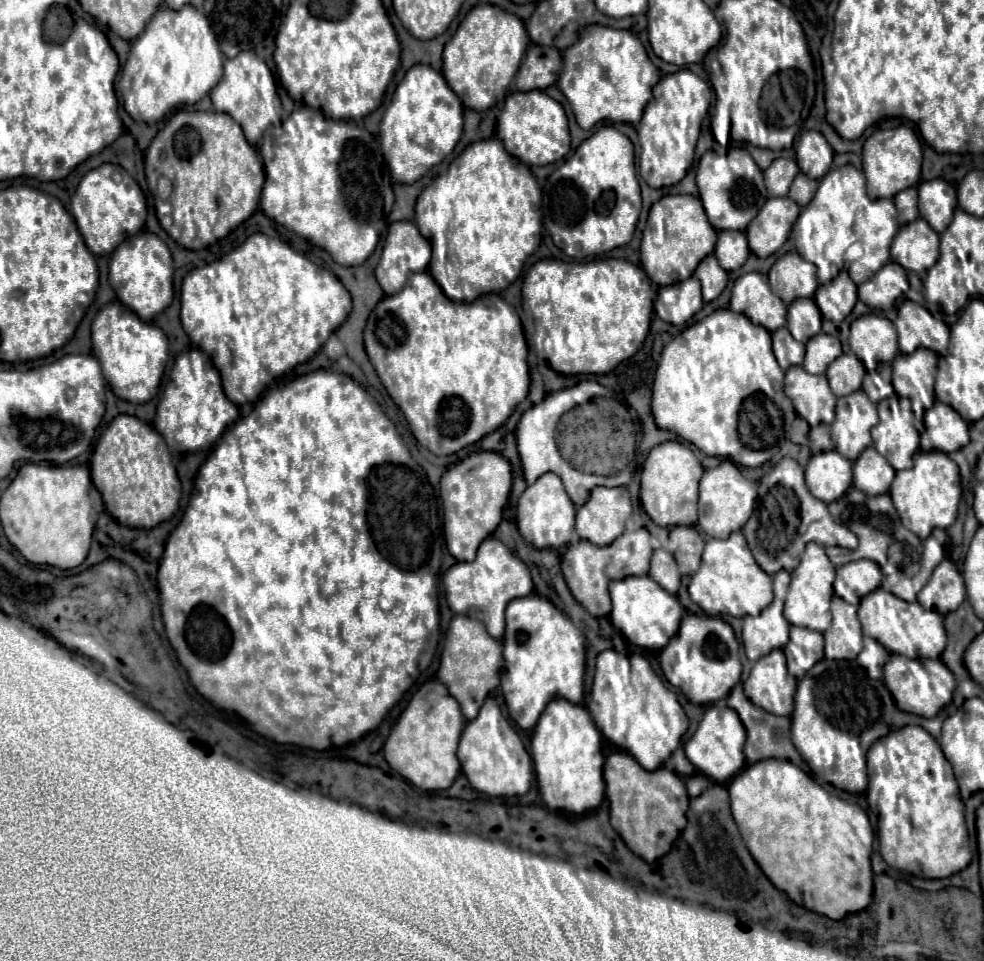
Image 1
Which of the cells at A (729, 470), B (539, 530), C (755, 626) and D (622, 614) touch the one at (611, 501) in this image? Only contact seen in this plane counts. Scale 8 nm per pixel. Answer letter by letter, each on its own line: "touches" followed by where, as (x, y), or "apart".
A: apart
B: touches (574, 522)
C: apart
D: apart

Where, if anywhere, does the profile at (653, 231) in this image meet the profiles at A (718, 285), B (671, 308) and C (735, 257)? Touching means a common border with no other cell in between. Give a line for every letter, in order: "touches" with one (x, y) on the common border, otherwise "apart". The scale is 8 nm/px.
A: touches (701, 261)
B: touches (675, 283)
C: touches (715, 242)

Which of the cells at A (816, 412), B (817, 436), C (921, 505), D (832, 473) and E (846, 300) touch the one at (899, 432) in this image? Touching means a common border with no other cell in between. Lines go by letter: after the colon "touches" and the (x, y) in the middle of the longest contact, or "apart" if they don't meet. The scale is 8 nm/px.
A: apart
B: apart
C: touches (912, 462)
D: apart
E: apart

